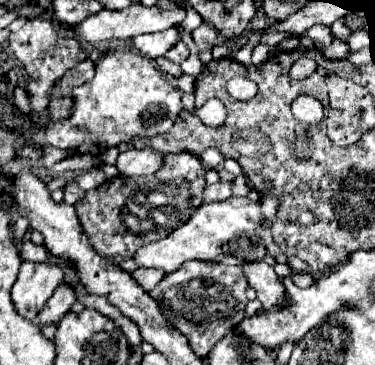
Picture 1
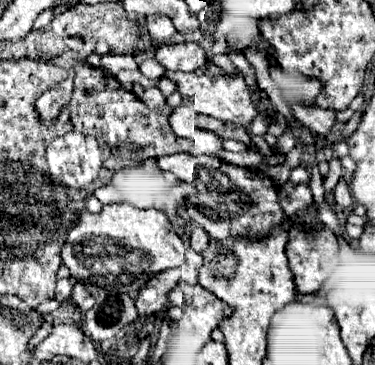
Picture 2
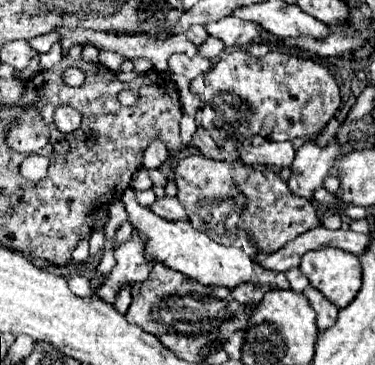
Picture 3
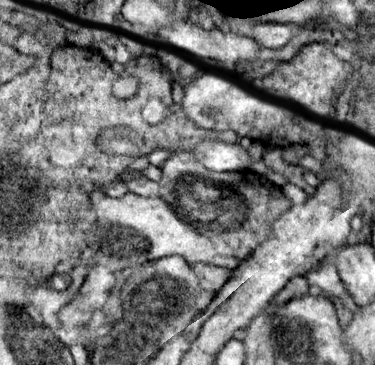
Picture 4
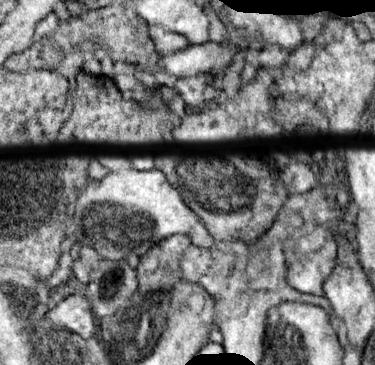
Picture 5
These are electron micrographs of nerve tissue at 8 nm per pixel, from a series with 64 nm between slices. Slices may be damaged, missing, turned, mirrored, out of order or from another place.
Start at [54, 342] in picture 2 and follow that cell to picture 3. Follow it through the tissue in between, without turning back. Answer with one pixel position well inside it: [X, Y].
[133, 267]

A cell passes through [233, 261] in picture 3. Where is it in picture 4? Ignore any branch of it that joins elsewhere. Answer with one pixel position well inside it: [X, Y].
[133, 231]

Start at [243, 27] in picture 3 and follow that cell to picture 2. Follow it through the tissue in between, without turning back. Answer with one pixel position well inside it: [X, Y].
[183, 58]

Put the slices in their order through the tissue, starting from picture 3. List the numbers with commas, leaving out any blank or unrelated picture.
3, 1, 4, 5, 2

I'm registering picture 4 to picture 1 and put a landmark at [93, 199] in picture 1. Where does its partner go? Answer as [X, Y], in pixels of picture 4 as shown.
[274, 195]

